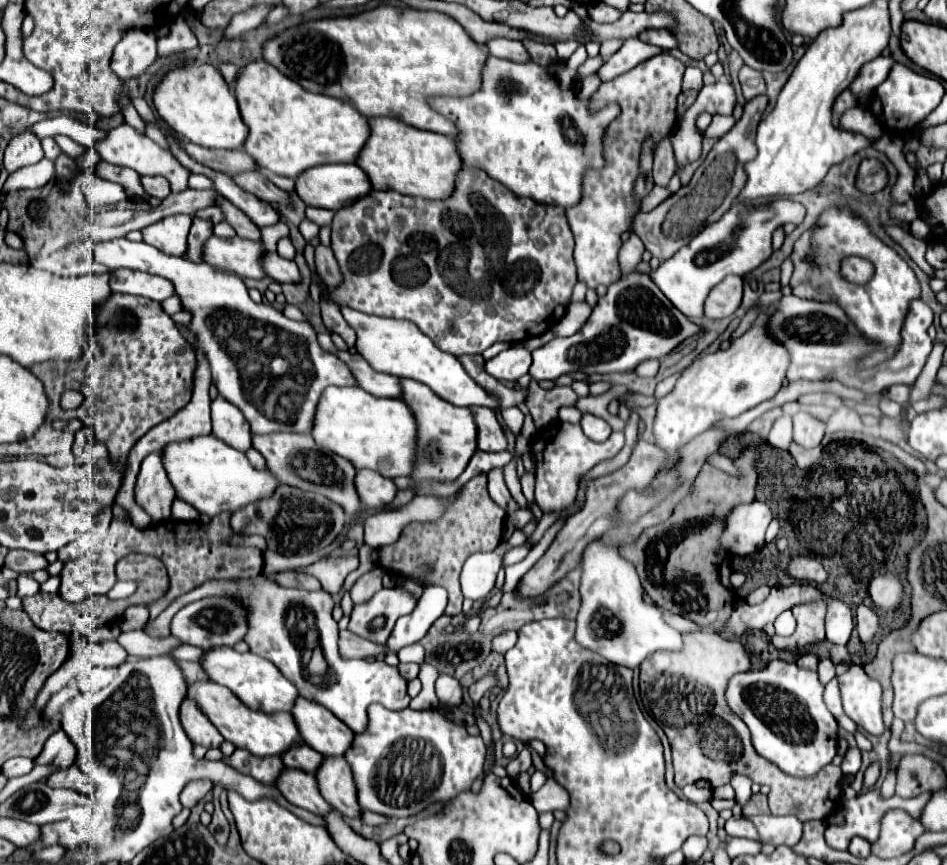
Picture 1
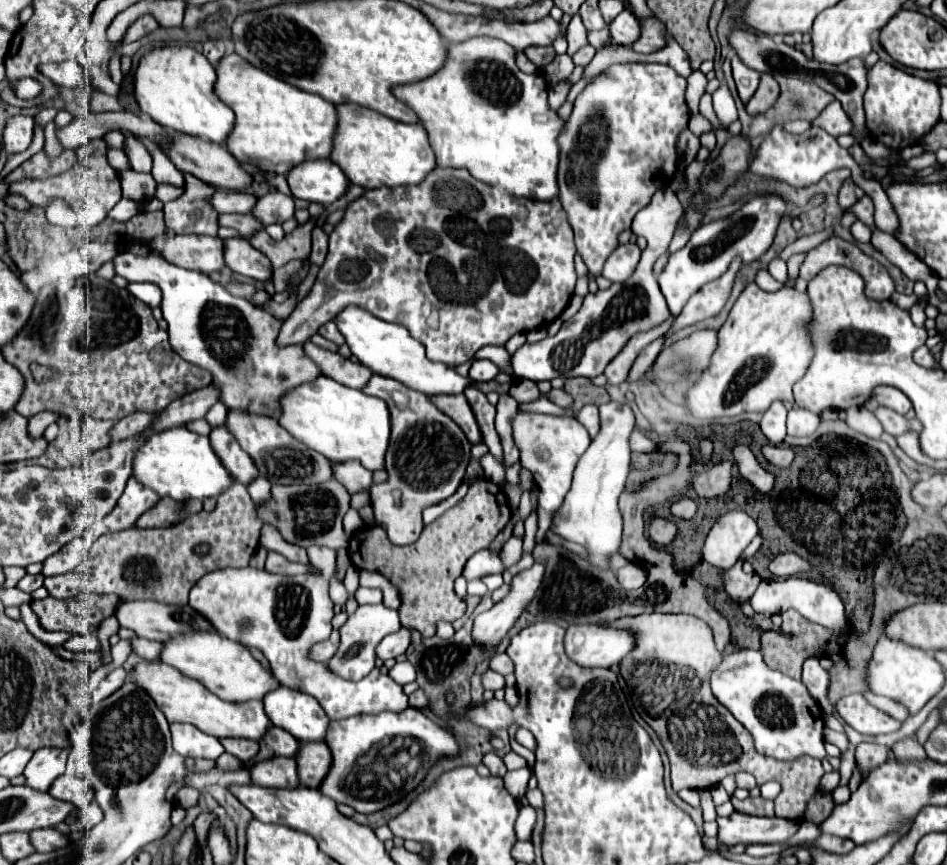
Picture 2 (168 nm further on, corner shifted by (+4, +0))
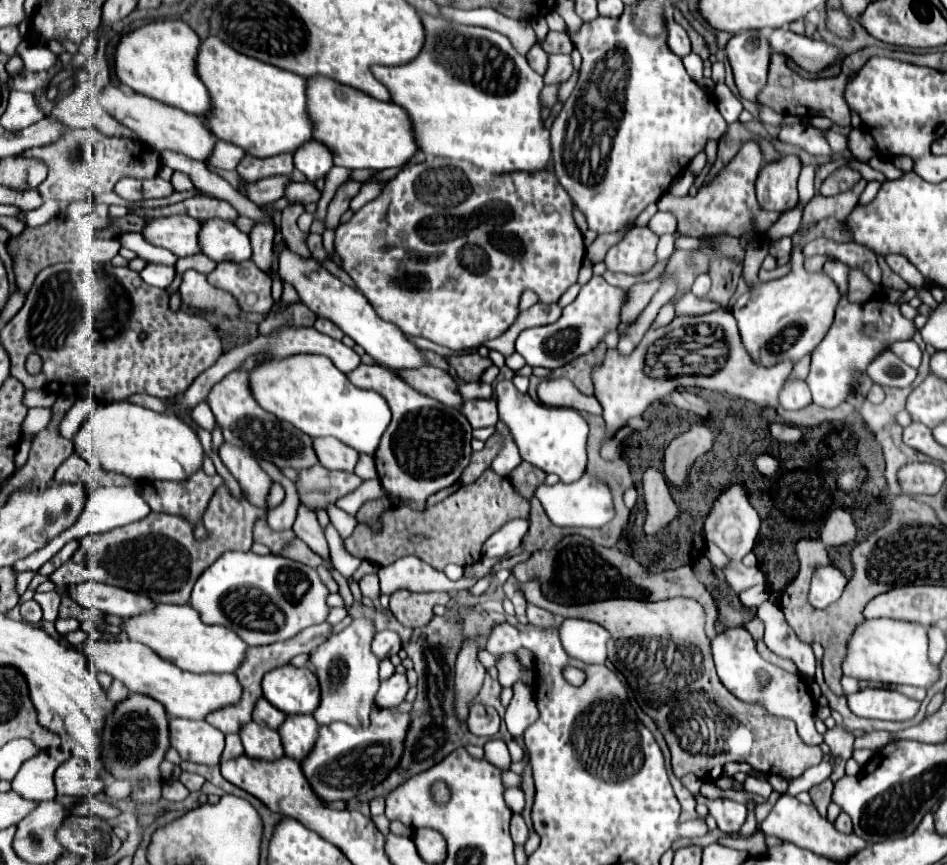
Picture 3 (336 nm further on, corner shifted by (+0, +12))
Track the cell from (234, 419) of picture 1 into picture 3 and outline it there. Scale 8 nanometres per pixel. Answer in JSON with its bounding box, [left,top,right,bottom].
[218,443,274,511]

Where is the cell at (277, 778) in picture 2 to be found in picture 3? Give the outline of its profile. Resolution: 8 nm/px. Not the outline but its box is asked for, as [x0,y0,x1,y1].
[238,721,284,761]

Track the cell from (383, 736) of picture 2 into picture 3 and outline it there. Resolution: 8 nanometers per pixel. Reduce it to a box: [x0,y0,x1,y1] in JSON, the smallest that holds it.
[300,709,408,803]

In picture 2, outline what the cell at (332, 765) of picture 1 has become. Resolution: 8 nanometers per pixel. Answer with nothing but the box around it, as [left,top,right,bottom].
[296,743,332,789]

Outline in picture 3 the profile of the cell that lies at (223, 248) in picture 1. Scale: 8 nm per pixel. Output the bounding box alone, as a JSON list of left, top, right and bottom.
[142,215,200,257]

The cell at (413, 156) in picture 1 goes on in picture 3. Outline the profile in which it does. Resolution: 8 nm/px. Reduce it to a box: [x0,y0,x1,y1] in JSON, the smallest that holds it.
[306,77,418,169]

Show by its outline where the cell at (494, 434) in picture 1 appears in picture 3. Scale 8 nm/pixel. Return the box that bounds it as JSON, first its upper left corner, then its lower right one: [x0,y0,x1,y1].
[396,365,462,409]

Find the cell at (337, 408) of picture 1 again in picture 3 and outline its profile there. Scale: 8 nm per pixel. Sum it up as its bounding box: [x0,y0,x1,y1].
[250,355,390,455]

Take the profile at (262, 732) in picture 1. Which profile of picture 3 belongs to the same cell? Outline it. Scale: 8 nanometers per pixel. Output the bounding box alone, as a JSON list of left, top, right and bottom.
[78,637,242,719]

